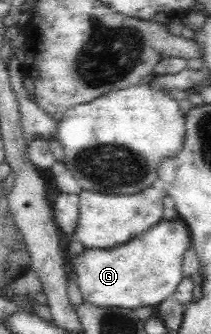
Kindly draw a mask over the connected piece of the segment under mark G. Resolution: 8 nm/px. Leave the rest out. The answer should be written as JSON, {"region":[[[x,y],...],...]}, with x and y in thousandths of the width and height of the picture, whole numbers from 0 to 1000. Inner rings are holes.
{"region":[[[763,659],[621,722],[536,740],[536,746],[403,746],[379,766],[332,781],[336,811],[355,811],[374,862],[393,874],[393,901],[502,916],[564,916],[592,925],[716,913],[739,919],[782,895],[801,895],[834,874],[872,835],[867,769],[910,734],[896,683],[867,659]]]}

